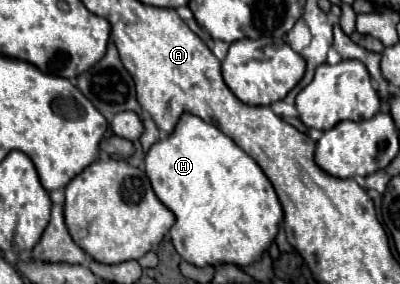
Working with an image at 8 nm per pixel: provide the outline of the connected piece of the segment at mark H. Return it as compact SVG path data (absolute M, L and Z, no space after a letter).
M183 115L175 133L149 149L145 167L155 195L175 215L171 241L187 263L195 267L217 267L227 263L247 267L257 263L275 243L279 223L283 223L283 209L271 181L261 167L215 125L209 125L195 115Z

